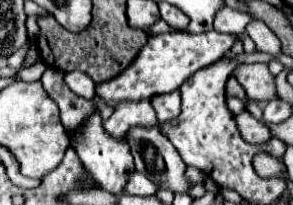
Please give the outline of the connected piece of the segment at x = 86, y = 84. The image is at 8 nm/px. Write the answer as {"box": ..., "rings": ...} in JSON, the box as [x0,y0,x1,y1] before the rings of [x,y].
{"box":[64,71,96,99],"rings":[[[72,71],[72,73],[64,75],[64,81],[76,95],[80,95],[84,99],[92,99],[94,97],[96,83],[90,79],[90,75],[86,75],[82,71]]]}

